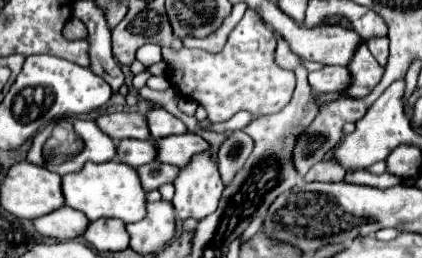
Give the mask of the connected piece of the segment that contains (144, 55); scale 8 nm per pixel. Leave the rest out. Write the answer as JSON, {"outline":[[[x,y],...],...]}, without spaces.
{"outline":[[[144,45],[144,47],[138,49],[136,59],[138,59],[144,67],[150,67],[150,65],[162,61],[162,49],[160,49],[158,45]]]}

